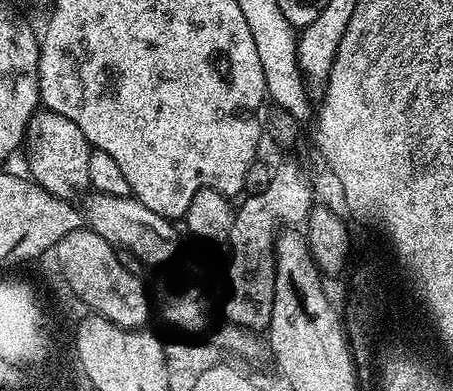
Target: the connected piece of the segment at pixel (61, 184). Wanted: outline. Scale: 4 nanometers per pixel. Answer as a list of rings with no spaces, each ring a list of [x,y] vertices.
[[[46,109],[36,110],[27,122],[25,151],[31,154],[30,178],[50,195],[68,201],[78,200],[78,195],[90,188],[89,157],[93,150],[91,142],[73,121]]]

